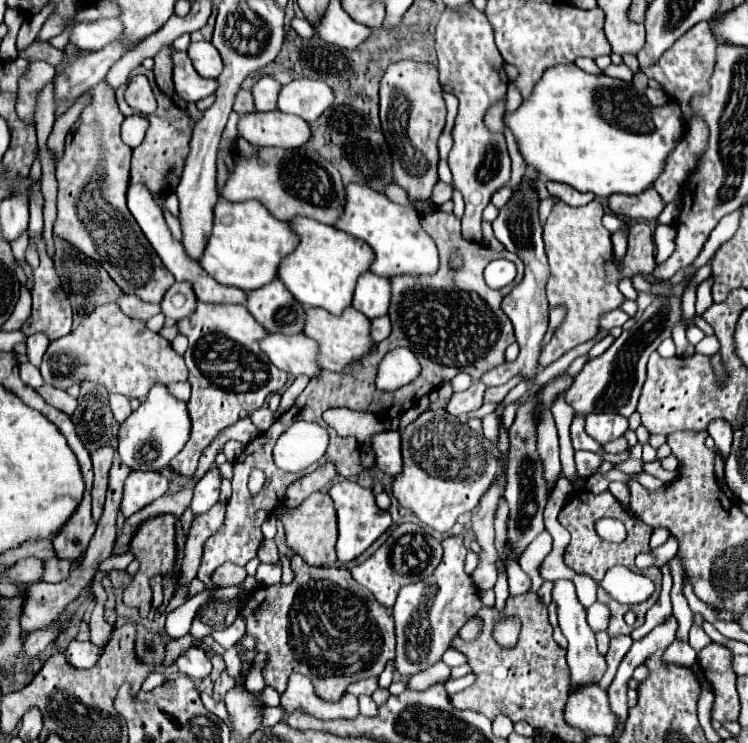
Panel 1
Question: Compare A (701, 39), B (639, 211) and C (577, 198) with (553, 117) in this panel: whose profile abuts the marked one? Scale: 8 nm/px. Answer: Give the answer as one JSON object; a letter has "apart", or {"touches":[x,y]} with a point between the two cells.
{"A":{"touches":[676,101]},"B":{"touches":[630,194]},"C":{"touches":[571,186]}}

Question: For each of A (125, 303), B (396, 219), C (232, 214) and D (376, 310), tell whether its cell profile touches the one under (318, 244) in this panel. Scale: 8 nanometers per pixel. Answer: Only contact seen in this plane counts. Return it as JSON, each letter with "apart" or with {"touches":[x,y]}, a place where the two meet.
{"A":"apart","B":{"touches":[361,240]},"C":{"touches":[291,251]},"D":{"touches":[355,286]}}

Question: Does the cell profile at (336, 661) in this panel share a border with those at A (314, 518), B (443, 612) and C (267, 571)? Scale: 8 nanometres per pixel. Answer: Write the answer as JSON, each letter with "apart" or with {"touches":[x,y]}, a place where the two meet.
{"A":{"touches":[312,564]},"B":{"touches":[394,633]},"C":{"touches":[269,584]}}

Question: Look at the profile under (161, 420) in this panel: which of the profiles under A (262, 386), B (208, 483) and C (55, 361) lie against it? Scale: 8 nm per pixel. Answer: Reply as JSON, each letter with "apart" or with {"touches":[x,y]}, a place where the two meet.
{"A":{"touches":[188,436]},"B":"apart","C":{"touches":[151,388]}}

